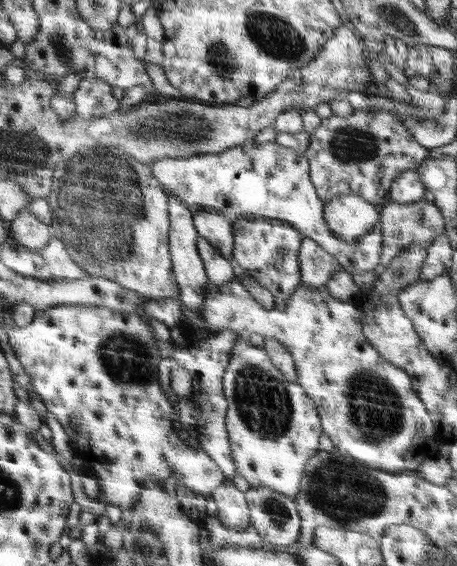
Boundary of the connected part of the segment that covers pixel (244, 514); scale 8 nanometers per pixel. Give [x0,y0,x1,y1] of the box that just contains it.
[211,479,251,531]

